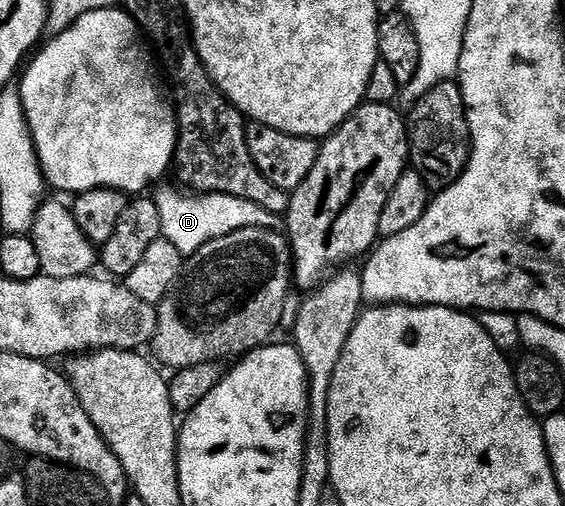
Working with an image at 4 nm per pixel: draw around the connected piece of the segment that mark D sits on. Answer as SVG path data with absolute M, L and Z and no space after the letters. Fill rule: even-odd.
M157 188L154 200L158 207L158 215L162 215L160 232L178 251L190 255L198 251L210 239L218 239L222 235L230 235L242 227L262 227L263 229L276 229L277 214L258 207L258 203L250 203L246 199L238 199L234 195L225 193L200 193L193 195L188 191L176 189ZM184 192L184 193L179 193Z

